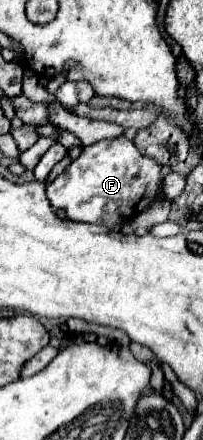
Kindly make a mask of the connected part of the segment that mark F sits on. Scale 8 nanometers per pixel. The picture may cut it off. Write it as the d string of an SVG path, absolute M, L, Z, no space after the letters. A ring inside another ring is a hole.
M115 137L83 147L83 153L47 187L47 199L55 209L63 209L71 221L117 227L129 221L133 213L155 205L161 185L161 165L141 155L127 137Z

